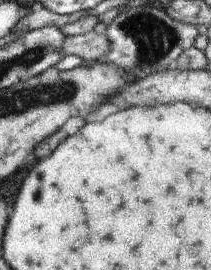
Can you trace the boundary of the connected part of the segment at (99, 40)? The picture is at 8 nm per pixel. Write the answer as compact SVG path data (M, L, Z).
M84 34L84 36L72 36L66 38L62 44L62 54L64 56L78 56L82 62L92 62L98 60L100 56L106 56L110 52L110 40L106 34Z

